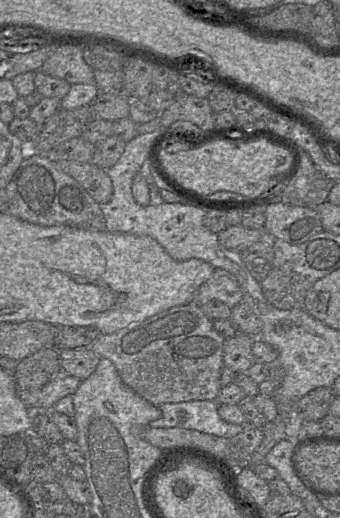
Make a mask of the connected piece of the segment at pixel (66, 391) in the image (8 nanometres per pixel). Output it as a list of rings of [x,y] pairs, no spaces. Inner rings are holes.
[[[60,372],[41,390],[25,391],[17,388],[17,396],[27,407],[51,411],[60,399],[73,395],[80,383],[81,380],[79,378]]]

